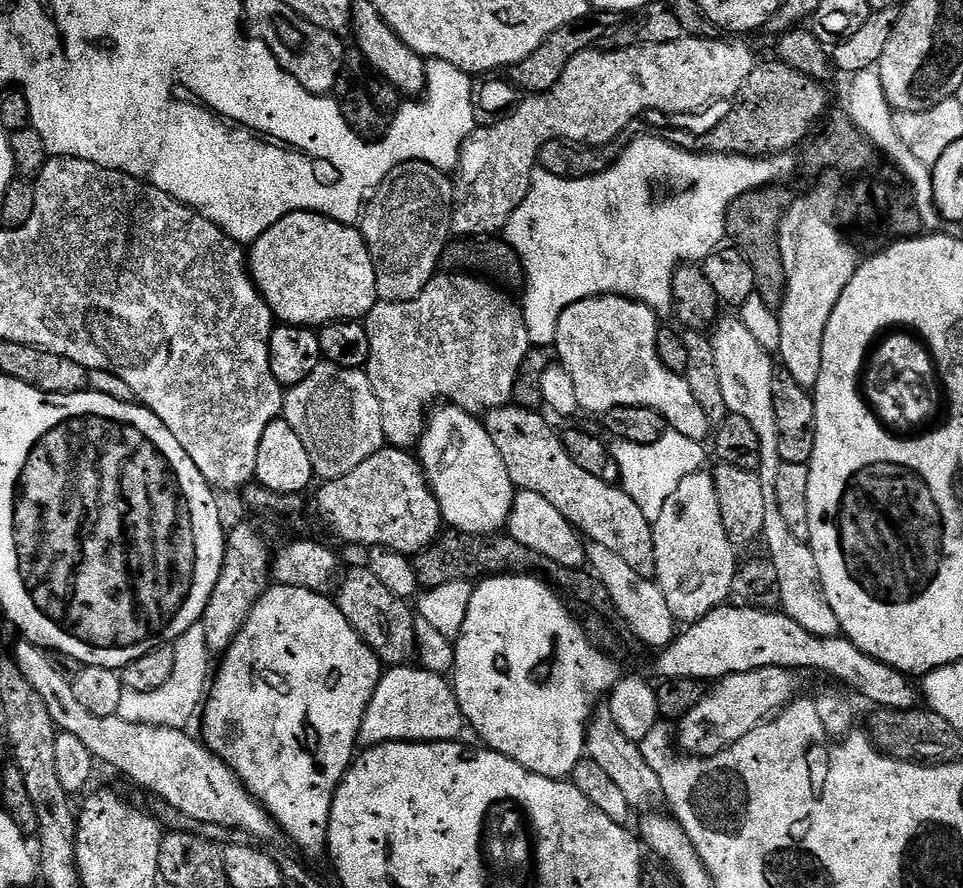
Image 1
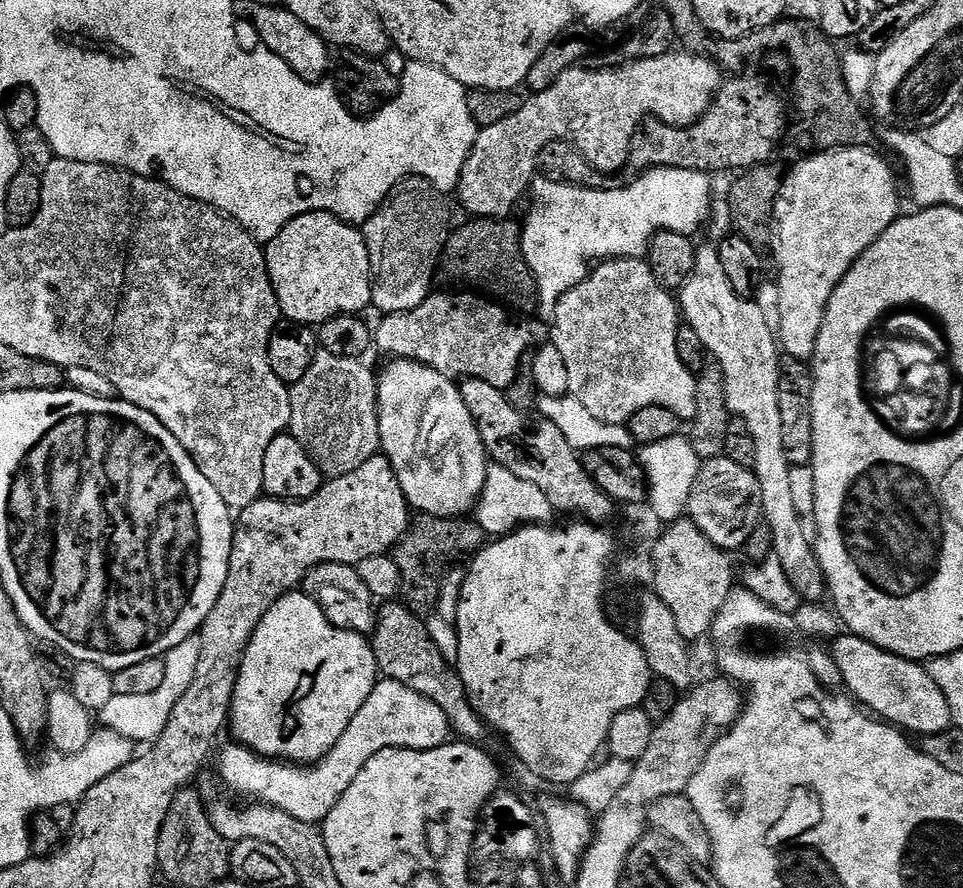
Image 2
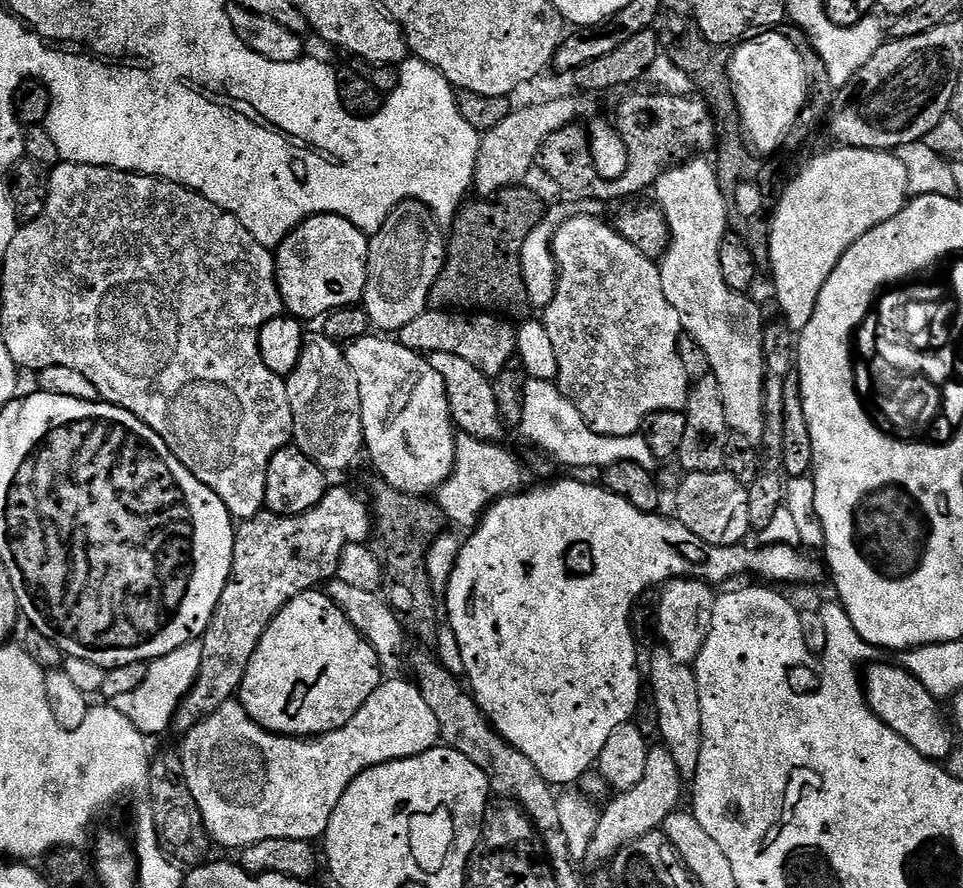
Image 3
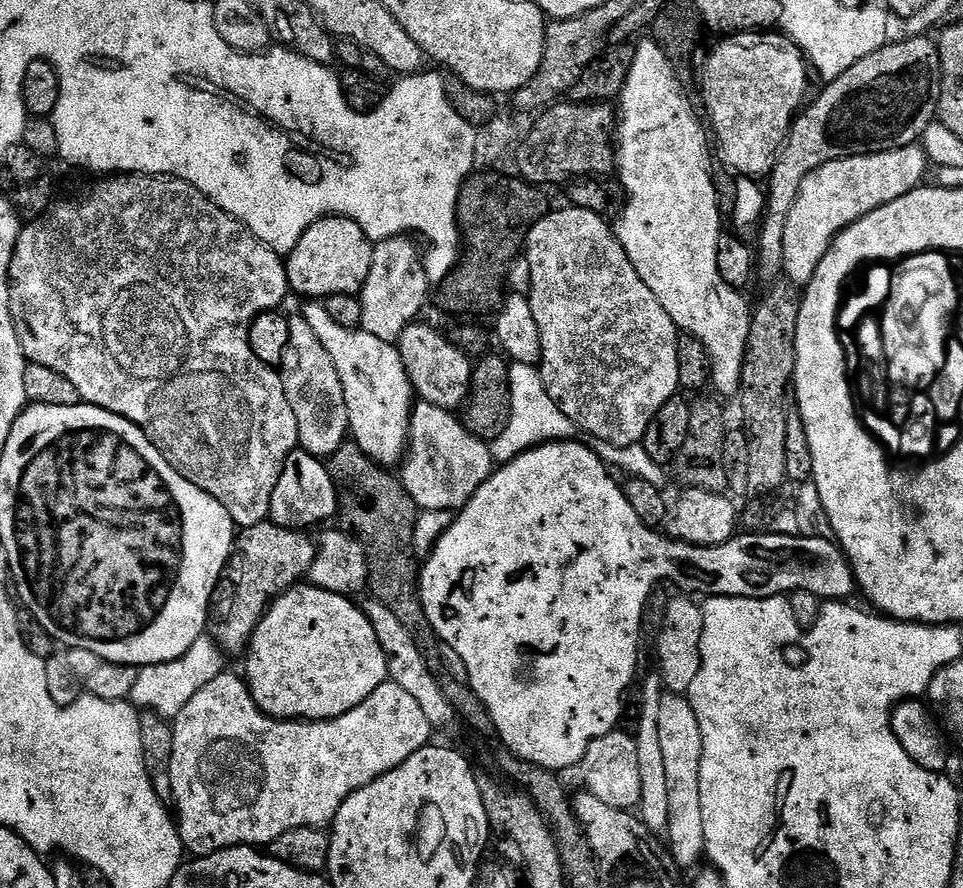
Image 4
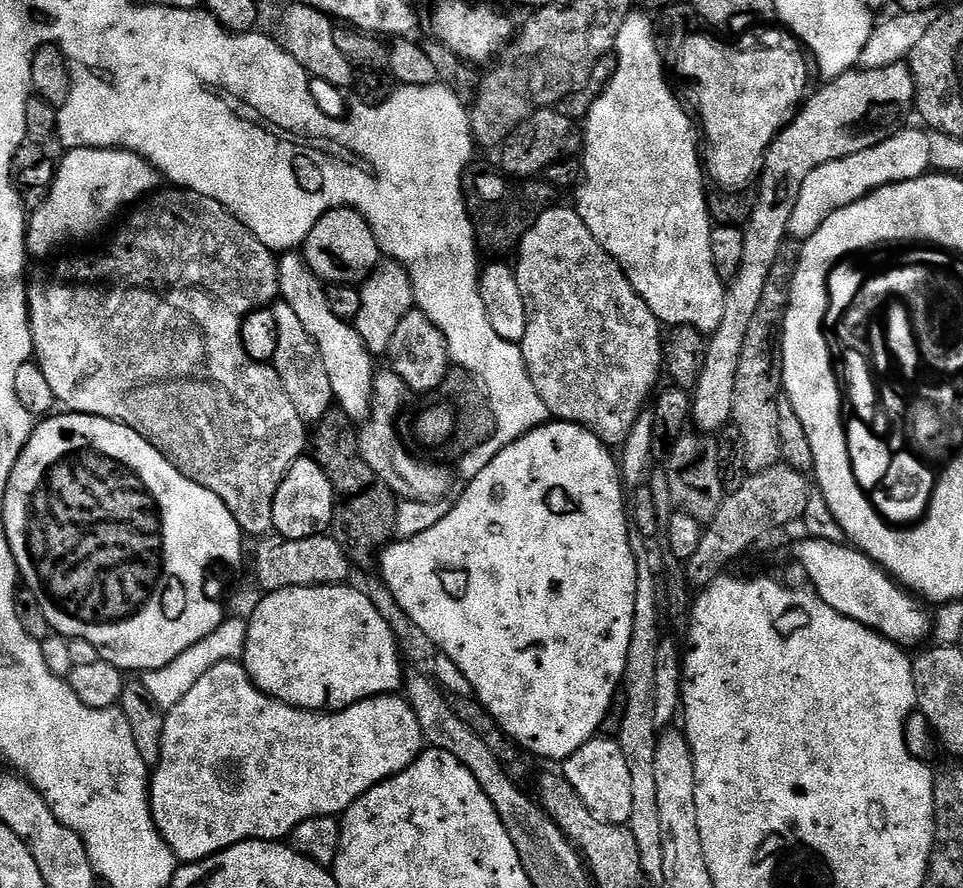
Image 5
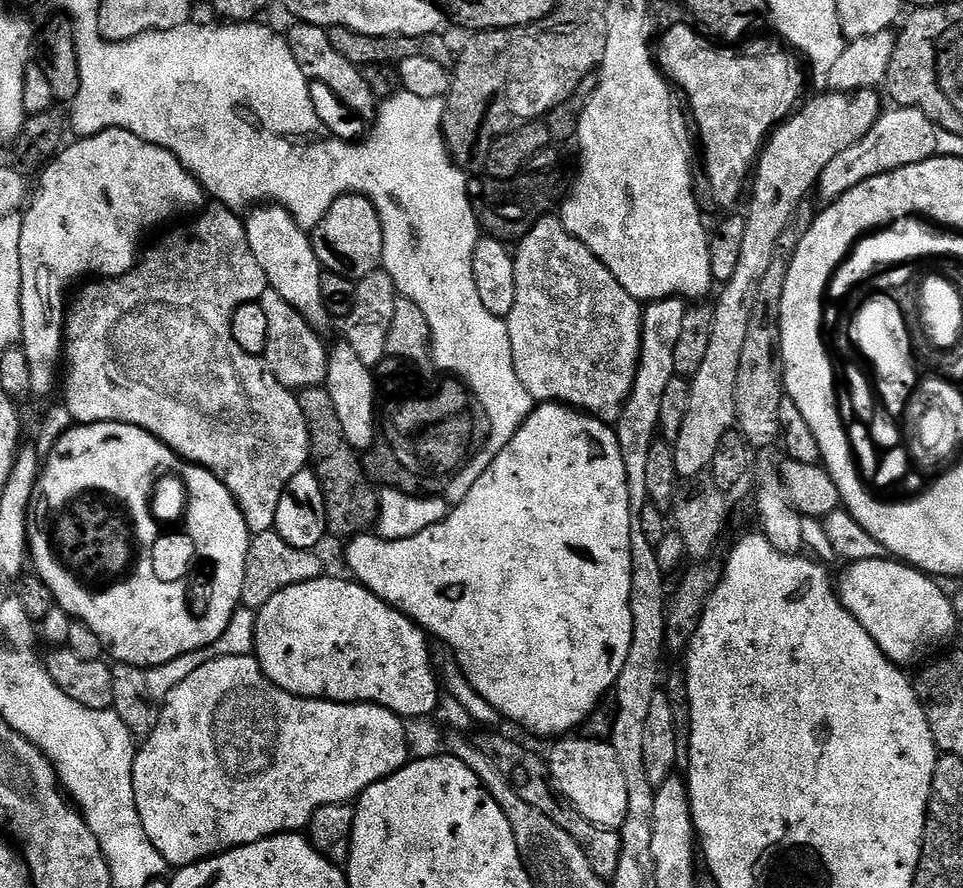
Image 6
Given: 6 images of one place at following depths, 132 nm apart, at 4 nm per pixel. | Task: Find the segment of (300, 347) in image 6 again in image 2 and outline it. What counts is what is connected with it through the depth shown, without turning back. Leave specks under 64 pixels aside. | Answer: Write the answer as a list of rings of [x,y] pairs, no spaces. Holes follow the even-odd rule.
[[[323,350],[317,351],[310,370],[306,370],[306,375],[290,388],[290,434],[307,450],[318,470],[328,478],[358,470],[362,462],[374,458],[381,451],[376,401],[378,376],[364,363],[363,359],[338,358]]]

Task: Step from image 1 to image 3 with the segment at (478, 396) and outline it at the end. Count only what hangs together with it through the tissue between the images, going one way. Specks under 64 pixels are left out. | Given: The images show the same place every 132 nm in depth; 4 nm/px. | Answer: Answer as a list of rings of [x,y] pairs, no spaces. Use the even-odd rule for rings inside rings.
[[[429,310],[423,312],[414,322],[406,322],[406,326],[400,329],[398,339],[410,350],[421,354],[441,352],[442,354],[458,354],[470,366],[478,366],[482,374],[494,378],[502,369],[509,367],[517,355],[516,349],[517,329],[509,321],[498,317],[490,316],[487,312],[466,312],[463,310]]]

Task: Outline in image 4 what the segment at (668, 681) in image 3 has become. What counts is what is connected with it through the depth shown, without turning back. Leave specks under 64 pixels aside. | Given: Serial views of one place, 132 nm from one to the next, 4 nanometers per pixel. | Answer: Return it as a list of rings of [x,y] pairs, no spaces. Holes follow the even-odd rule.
[[[680,694],[665,695],[658,710],[658,738],[662,749],[662,758],[666,769],[666,787],[670,801],[670,818],[666,829],[666,837],[672,843],[672,856],[676,859],[675,867],[695,869],[701,859],[705,859],[704,827],[702,826],[702,730],[698,730],[698,718],[692,705]]]

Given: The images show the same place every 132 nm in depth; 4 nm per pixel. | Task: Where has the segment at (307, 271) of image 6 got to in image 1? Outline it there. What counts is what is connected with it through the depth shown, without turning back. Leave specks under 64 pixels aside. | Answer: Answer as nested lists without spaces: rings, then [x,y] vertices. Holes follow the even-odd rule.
[[[456,404],[437,407],[427,417],[418,459],[449,529],[491,536],[507,525],[518,489],[506,470],[506,462],[502,462],[502,454],[498,454],[498,446],[494,446],[494,438],[484,429],[483,419]]]

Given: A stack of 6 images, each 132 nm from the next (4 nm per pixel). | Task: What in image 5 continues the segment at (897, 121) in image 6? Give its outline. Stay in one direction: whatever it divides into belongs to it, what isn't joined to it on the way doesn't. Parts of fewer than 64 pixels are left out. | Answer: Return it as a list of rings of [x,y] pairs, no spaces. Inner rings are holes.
[[[907,128],[870,150],[862,150],[858,154],[850,154],[834,162],[826,162],[818,166],[818,170],[810,170],[810,174],[806,174],[806,182],[802,182],[802,190],[798,190],[794,214],[790,214],[789,237],[797,242],[806,241],[816,233],[818,226],[822,226],[822,222],[826,222],[826,218],[830,218],[830,214],[858,202],[875,188],[901,184],[925,175],[932,168],[928,132]]]

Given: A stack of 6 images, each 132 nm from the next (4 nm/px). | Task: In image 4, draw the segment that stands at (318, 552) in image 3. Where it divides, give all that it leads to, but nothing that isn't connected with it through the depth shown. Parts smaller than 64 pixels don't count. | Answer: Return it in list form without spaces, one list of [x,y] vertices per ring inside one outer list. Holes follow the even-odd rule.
[[[271,522],[245,528],[237,535],[236,543],[232,546],[232,557],[220,575],[208,608],[206,632],[221,652],[229,657],[239,652],[240,655],[247,653],[254,630],[272,601],[305,579],[316,557],[316,544],[308,536],[311,535],[300,530],[279,528]]]

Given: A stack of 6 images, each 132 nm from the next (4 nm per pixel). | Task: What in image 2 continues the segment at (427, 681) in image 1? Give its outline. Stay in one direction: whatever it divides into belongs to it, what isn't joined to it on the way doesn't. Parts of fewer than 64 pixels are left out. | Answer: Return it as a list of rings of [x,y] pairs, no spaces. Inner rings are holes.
[[[381,679],[374,686],[370,698],[366,698],[366,702],[362,702],[362,710],[358,710],[358,714],[354,714],[354,722],[350,722],[350,726],[346,726],[346,734],[342,734],[342,738],[338,740],[338,746],[334,746],[334,750],[326,758],[322,758],[311,766],[289,764],[260,756],[239,742],[231,742],[232,744],[226,745],[224,749],[222,749],[223,747],[219,749],[219,752],[221,751],[220,776],[238,795],[249,796],[252,799],[249,801],[277,808],[290,814],[290,818],[298,818],[307,824],[319,825],[330,814],[330,810],[334,810],[334,806],[338,806],[338,798],[342,798],[342,794],[346,794],[350,782],[354,782],[354,778],[358,778],[362,766],[366,766],[366,762],[370,762],[370,758],[374,758],[374,754],[387,748],[430,750],[449,743],[449,740],[448,719],[441,707],[430,702],[430,698],[422,698],[422,694],[410,690],[410,686],[402,686],[402,682]]]

